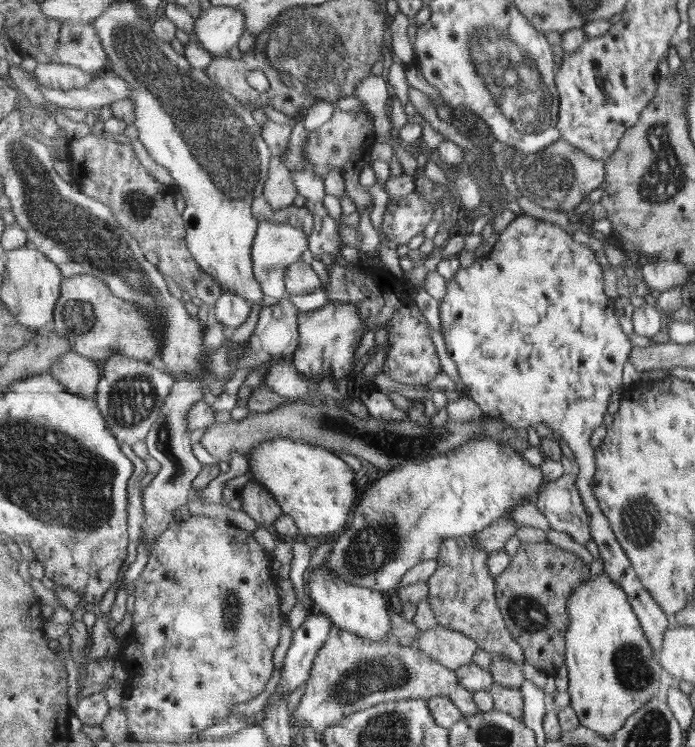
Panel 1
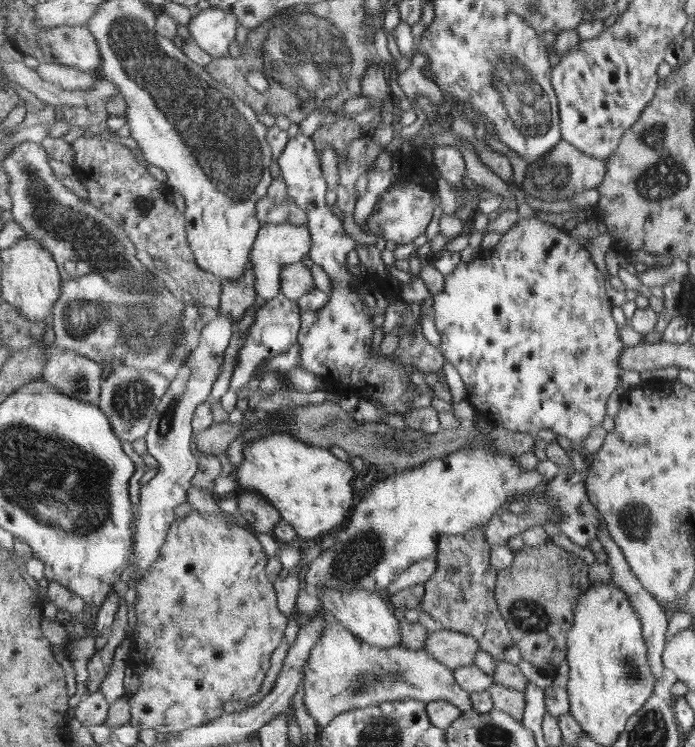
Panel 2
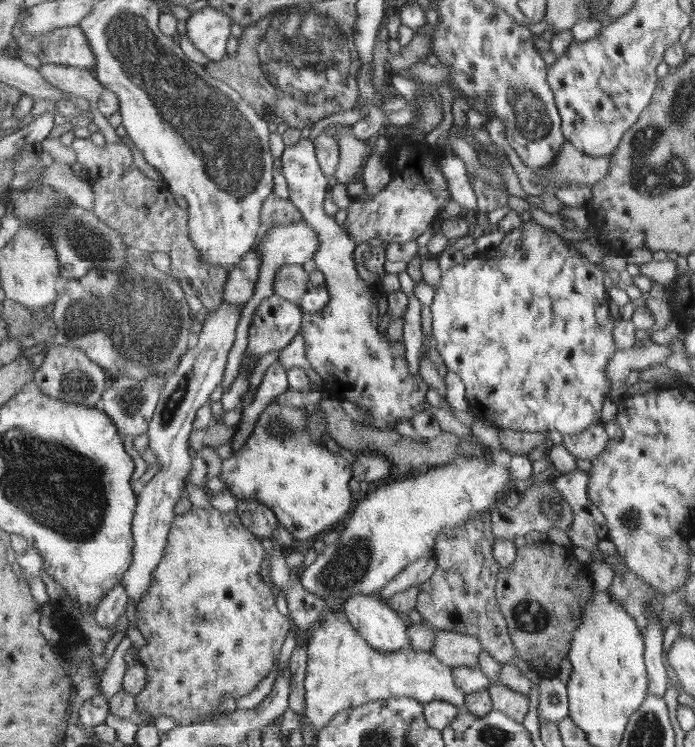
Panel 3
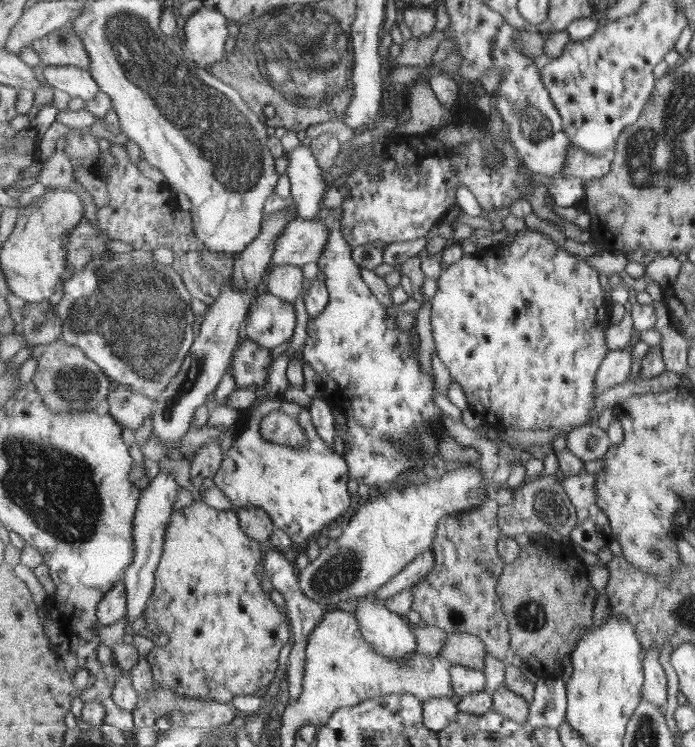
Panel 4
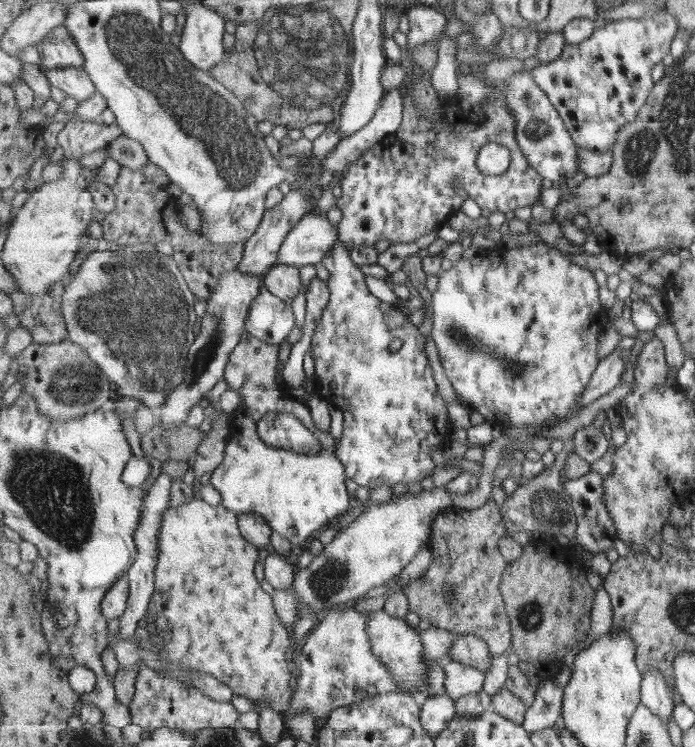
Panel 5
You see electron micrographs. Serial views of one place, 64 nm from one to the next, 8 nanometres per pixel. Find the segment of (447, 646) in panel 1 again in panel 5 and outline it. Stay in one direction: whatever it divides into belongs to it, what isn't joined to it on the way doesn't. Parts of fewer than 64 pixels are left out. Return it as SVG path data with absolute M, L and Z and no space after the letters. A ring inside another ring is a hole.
M456 634L449 658L487 672L494 656L485 639L475 635Z

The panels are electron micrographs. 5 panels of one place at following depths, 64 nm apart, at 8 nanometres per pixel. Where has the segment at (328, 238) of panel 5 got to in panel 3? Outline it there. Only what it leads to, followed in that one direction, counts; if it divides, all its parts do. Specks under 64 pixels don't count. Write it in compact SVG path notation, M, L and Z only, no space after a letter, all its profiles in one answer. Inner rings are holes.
M306 221L291 225L280 225L269 229L262 238L260 238L261 244L259 244L259 251L261 251L261 276L256 286L256 293L253 298L244 304L241 308L241 320L239 320L239 326L237 326L237 332L235 332L235 344L229 352L229 358L227 358L227 366L225 366L225 378L221 380L223 387L223 393L228 390L230 384L232 384L236 377L243 356L247 347L247 334L249 334L249 328L254 321L255 312L259 308L259 305L270 296L275 295L275 277L279 270L286 265L305 264L307 260L314 260L317 249L319 248L319 235L315 233L315 229L311 227Z

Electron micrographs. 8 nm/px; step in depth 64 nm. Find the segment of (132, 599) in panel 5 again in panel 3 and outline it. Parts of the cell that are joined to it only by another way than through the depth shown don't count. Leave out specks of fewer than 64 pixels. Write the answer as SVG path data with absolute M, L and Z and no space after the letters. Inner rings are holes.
M224 300L203 323L197 345L180 360L173 376L165 382L156 413L150 422L148 444L160 462L160 471L144 484L138 495L138 505L134 516L134 559L125 573L121 584L136 602L136 608L144 599L153 578L153 571L164 557L168 536L176 514L175 506L185 495L185 480L192 473L195 456L190 452L193 420L201 406L205 406L215 392L215 388L225 378L225 366L229 352L235 344L235 332L241 320L244 304L230 304Z

